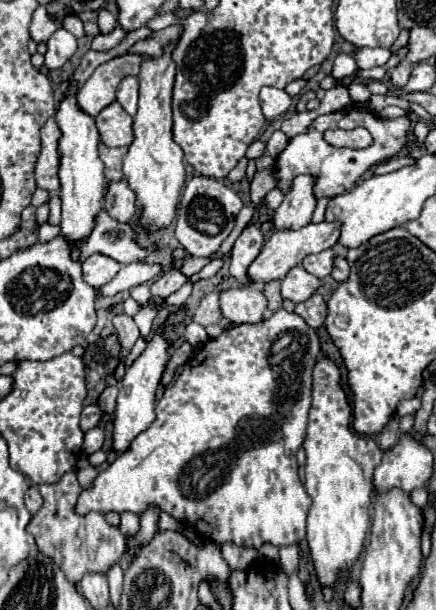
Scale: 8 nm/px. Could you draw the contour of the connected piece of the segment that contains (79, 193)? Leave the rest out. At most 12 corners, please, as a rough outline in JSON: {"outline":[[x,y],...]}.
{"outline":[[75,102],[57,108],[63,132],[61,234],[89,236],[103,206],[95,120]]}

